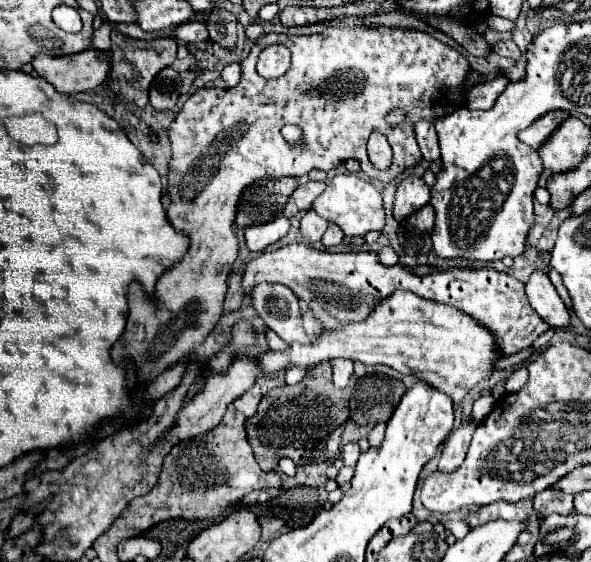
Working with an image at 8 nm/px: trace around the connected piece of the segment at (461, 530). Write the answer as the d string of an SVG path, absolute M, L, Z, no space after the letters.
M445 519L440 521L440 523L442 523L444 527L451 532L451 534L456 535L457 539L463 539L470 531L464 520Z

